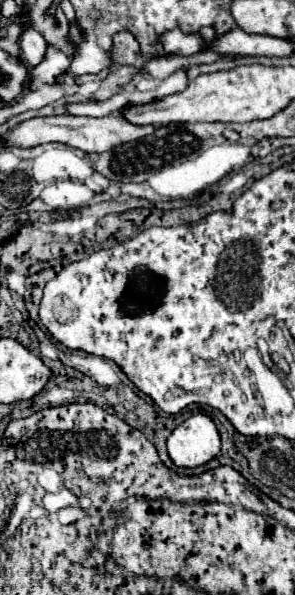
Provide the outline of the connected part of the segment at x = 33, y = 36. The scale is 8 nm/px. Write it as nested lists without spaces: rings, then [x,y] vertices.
[[[26,29],[22,33],[22,39],[20,39],[20,47],[22,47],[22,59],[34,67],[38,65],[42,59],[44,59],[44,53],[46,53],[46,39],[34,31],[34,29]]]

